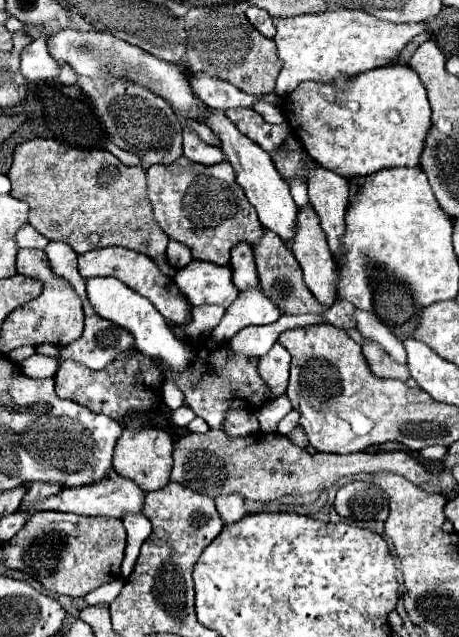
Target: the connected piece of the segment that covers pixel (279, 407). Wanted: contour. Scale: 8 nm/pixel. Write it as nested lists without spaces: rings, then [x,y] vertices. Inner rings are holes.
[[[282,395],[280,399],[270,399],[268,403],[264,403],[262,407],[256,409],[256,417],[260,421],[260,431],[276,433],[280,419],[286,417],[290,411],[292,411],[292,405],[288,403],[286,395]]]

